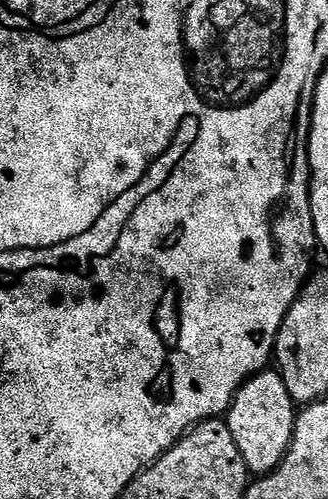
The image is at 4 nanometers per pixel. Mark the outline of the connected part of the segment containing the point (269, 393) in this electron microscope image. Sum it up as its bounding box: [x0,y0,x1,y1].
[226,370,298,477]

